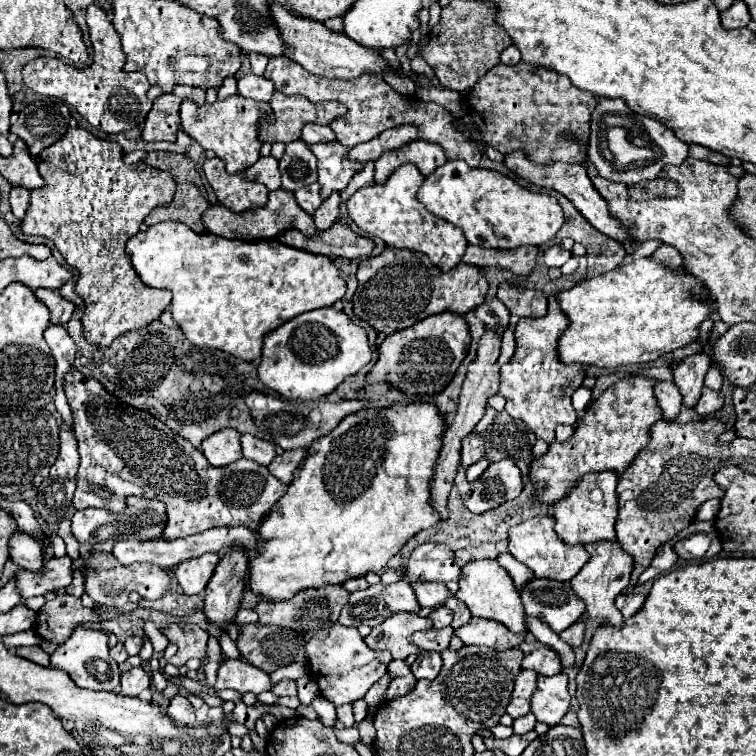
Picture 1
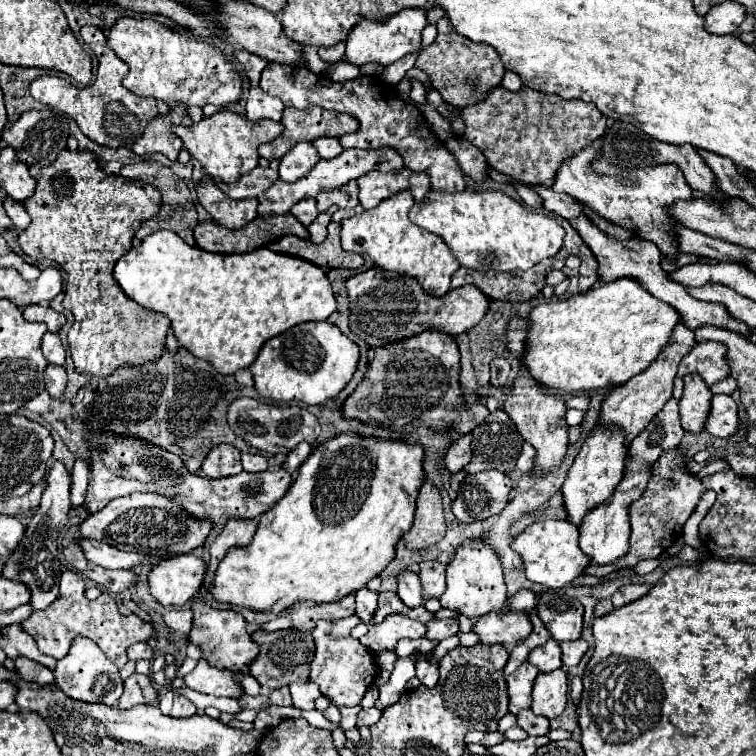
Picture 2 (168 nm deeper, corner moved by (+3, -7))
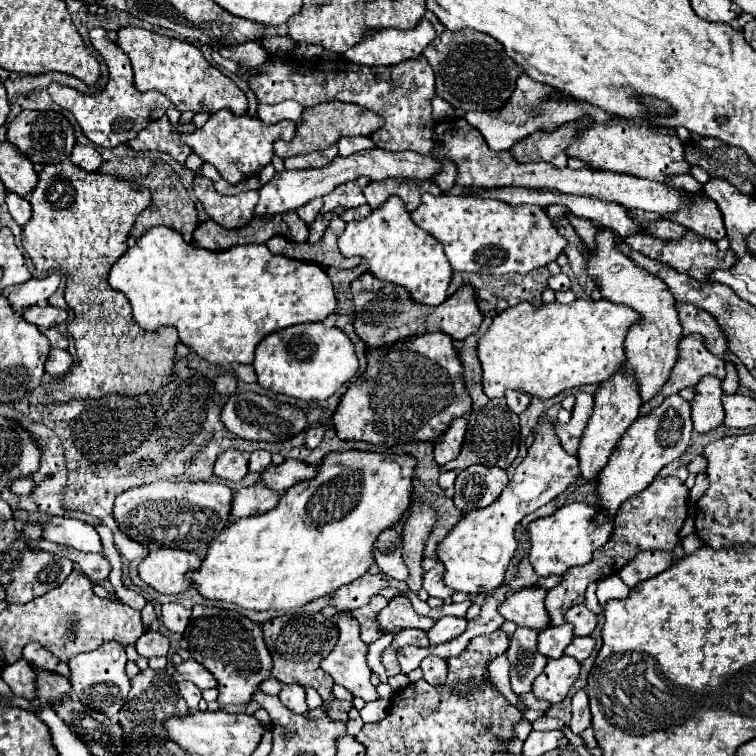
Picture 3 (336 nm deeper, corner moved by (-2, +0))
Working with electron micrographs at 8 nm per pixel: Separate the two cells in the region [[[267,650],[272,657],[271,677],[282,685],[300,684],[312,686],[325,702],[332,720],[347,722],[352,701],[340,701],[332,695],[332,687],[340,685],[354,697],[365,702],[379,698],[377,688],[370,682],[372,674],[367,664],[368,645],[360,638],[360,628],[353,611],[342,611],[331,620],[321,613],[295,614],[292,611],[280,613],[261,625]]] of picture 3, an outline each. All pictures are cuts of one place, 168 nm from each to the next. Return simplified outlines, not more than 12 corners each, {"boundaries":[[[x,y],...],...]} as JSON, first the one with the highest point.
{"boundaries":[[[290,611],[261,627],[282,685],[312,686],[329,718],[353,703],[334,698],[321,668],[338,640],[333,620]],[[353,611],[336,614],[338,640],[321,668],[365,702],[377,688]]]}

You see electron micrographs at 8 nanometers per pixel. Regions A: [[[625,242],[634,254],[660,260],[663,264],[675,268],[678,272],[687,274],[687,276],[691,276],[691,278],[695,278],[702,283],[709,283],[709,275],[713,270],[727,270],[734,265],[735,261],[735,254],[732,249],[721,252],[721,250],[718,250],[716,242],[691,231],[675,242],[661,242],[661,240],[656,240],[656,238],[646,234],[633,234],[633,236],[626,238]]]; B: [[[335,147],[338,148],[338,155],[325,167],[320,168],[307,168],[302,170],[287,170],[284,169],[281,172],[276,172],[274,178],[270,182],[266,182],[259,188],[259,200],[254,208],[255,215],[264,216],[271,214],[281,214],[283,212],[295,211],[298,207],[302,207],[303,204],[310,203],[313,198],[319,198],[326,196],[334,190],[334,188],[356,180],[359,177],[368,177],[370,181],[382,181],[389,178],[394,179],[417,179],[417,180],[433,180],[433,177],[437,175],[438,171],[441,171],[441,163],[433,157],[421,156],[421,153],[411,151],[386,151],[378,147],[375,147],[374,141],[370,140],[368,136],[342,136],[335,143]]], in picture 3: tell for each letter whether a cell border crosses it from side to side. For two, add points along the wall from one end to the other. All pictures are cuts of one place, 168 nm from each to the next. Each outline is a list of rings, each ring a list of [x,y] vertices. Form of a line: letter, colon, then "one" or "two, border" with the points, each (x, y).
A: one
B: two, border (375, 147), (369, 147), (355, 154), (338, 155)

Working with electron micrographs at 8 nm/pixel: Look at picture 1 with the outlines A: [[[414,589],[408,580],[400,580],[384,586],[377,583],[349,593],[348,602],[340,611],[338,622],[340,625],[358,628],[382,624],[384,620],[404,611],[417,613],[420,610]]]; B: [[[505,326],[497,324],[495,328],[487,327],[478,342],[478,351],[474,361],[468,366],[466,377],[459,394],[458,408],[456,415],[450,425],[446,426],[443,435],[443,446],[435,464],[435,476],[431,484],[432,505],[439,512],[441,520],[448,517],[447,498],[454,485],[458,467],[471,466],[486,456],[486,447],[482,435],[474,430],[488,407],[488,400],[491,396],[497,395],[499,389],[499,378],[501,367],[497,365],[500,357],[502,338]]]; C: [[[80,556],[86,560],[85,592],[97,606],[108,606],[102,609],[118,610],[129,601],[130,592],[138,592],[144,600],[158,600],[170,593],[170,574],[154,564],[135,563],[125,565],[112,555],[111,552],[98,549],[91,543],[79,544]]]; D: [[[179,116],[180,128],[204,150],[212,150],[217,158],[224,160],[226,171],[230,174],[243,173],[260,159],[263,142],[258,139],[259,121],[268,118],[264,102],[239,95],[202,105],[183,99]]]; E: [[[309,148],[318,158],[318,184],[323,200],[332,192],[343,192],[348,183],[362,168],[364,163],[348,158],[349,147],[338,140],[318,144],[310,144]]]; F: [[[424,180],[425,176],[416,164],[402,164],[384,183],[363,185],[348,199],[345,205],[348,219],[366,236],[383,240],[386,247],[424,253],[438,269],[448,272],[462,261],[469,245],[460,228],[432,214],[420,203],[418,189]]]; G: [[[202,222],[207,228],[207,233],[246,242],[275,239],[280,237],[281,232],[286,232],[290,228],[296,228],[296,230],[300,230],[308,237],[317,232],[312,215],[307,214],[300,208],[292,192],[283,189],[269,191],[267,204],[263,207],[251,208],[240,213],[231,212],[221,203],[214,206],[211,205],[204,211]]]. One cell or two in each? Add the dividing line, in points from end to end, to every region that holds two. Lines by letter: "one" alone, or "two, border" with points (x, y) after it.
A: one
B: two, border (472, 432), (460, 443), (459, 462), (461, 464)
C: one
D: one
E: one
F: one
G: one

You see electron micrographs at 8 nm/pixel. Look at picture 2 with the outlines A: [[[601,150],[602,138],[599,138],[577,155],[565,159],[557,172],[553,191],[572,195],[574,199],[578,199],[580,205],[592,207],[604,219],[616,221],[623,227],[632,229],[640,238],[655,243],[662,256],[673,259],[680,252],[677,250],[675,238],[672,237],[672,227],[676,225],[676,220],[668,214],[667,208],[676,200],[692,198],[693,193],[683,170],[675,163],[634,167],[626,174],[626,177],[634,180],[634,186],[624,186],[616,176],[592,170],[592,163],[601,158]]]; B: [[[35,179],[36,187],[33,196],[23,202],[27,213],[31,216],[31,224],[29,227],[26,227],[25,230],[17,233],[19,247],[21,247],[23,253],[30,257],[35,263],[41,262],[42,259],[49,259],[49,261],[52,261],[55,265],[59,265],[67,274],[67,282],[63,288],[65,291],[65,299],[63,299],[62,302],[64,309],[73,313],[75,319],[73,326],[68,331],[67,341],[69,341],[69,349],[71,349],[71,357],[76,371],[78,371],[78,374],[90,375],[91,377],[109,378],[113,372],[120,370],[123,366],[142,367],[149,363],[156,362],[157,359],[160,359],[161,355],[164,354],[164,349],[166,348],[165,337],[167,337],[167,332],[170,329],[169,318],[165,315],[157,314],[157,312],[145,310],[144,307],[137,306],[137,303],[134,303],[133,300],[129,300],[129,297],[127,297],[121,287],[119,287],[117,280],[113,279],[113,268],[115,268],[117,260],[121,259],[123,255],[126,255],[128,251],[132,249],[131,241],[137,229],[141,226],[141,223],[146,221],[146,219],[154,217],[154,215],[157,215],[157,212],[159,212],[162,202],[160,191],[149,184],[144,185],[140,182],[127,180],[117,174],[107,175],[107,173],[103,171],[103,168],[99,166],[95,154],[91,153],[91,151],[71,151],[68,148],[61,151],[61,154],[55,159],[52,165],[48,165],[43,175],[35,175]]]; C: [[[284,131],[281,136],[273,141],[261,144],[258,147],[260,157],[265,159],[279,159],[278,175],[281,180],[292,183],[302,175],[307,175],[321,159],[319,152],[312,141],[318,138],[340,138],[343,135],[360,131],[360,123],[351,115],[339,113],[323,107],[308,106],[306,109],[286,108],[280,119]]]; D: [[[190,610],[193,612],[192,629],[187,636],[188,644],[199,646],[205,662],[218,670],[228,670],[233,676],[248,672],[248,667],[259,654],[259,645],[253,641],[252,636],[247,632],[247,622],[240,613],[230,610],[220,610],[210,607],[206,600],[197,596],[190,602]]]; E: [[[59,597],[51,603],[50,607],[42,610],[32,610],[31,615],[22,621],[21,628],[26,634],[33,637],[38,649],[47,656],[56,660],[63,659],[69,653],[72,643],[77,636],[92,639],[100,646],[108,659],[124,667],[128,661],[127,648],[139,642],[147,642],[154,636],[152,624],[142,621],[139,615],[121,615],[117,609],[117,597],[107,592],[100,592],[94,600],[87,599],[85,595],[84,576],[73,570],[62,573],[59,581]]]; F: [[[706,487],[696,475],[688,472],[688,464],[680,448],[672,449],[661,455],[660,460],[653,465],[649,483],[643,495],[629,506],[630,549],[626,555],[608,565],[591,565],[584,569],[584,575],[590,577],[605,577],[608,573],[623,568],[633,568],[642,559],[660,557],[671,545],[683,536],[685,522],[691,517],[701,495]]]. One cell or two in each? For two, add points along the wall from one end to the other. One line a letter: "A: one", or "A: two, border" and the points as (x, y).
A: one
B: one
C: two, border (311, 142), (297, 142), (280, 160)
D: one
E: one
F: one

